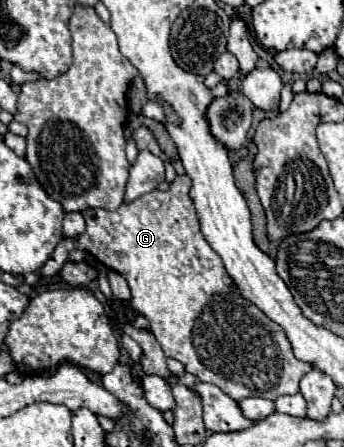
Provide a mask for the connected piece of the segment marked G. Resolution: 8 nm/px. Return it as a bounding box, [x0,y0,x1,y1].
[41,175,313,401]

